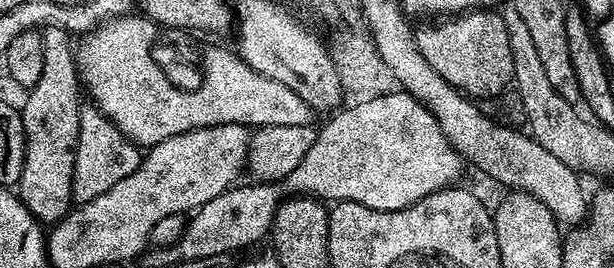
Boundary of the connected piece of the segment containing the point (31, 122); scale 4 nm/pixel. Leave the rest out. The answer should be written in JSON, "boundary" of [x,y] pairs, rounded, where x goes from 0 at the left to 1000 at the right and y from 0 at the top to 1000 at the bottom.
{"boundary":[[[99,97],[67,104],[68,269],[62,302],[47,328],[42,392],[34,410],[39,496],[39,608],[33,672],[26,687],[33,743],[54,806],[67,828],[90,832],[104,813],[117,772],[119,601],[124,582],[127,437],[134,396],[134,317],[124,250],[122,172],[116,119]]]}

